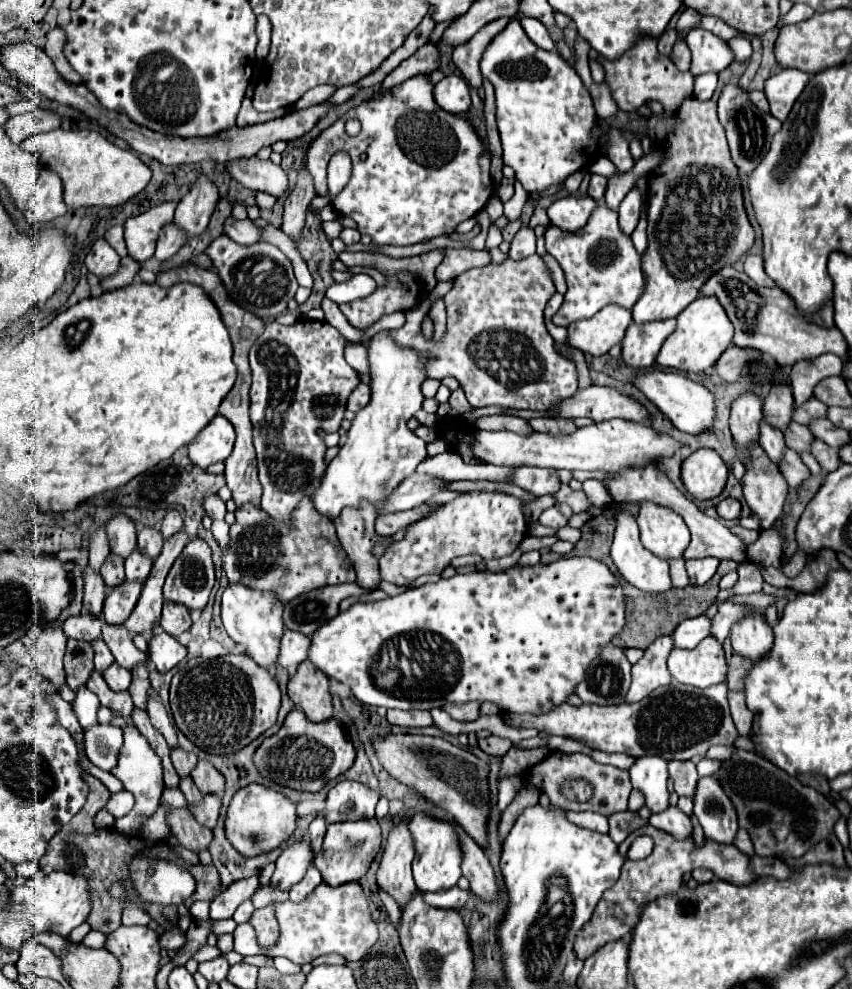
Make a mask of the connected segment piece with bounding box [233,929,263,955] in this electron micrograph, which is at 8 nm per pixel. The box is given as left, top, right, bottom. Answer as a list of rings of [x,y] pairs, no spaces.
[[[235,929],[235,951],[241,955],[261,955],[263,949],[257,945],[255,939],[239,939],[237,937],[237,929]]]

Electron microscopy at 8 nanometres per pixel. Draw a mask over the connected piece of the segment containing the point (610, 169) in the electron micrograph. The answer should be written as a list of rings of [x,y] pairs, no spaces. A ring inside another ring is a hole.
[[[602,155],[589,167],[589,171],[592,174],[599,174],[608,178],[616,173],[616,167],[606,155]]]

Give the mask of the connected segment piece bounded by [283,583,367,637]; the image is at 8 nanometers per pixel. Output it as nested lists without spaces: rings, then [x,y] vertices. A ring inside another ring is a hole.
[[[341,583],[341,585],[327,585],[327,587],[319,587],[313,589],[309,593],[303,593],[295,599],[291,599],[285,609],[283,609],[283,623],[287,629],[291,631],[299,631],[303,635],[311,635],[317,627],[321,627],[323,623],[327,623],[329,619],[333,619],[339,613],[339,603],[351,595],[363,595],[367,591],[363,591],[357,583]]]

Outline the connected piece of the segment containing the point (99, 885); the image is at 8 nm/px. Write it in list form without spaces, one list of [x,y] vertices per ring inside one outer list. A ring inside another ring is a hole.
[[[83,775],[87,787],[89,787],[89,795],[87,795],[87,803],[83,805],[83,809],[69,821],[65,823],[57,835],[49,841],[47,853],[43,855],[43,859],[39,861],[39,869],[43,875],[49,875],[53,871],[67,871],[71,875],[83,875],[89,881],[89,901],[91,901],[91,913],[87,915],[87,923],[91,925],[91,929],[97,929],[101,933],[111,933],[119,927],[121,923],[121,905],[109,897],[107,889],[113,881],[123,881],[125,887],[131,893],[131,899],[135,899],[133,895],[133,886],[129,879],[129,861],[141,853],[145,849],[143,839],[137,837],[125,837],[123,833],[115,831],[113,827],[109,829],[97,829],[95,827],[94,818],[99,809],[103,809],[103,805],[109,799],[109,791],[107,795],[101,795],[101,781],[91,777],[91,775]],[[93,797],[99,797],[99,801],[93,801]]]

